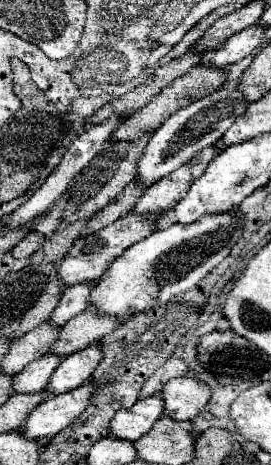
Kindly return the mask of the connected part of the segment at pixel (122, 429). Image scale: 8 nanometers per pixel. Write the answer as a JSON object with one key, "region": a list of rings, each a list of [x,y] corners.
{"region":[[[146,397],[136,401],[134,407],[126,411],[118,411],[112,419],[112,437],[138,441],[144,433],[152,429],[152,425],[162,417],[164,401],[162,397]]]}

